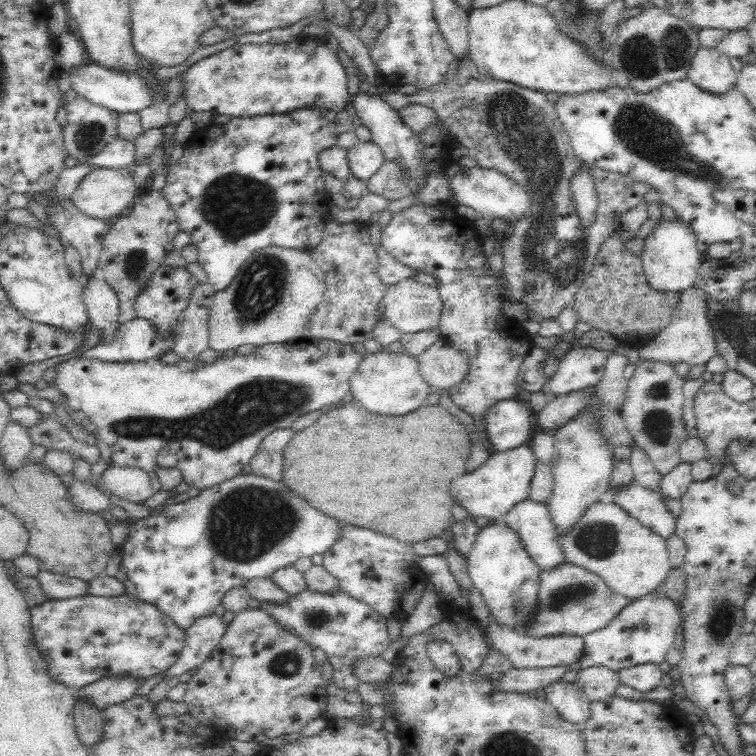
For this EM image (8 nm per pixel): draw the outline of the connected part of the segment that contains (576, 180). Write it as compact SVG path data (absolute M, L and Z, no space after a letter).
M588 165L580 168L570 180L570 193L574 211L580 215L580 225L587 227L594 220L597 207L597 192Z

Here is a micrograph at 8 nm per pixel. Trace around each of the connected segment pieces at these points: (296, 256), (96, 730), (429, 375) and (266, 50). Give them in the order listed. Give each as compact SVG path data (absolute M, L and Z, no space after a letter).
M282 247L252 252L232 282L214 295L208 318L209 348L224 352L242 344L259 347L298 339L325 290L324 272L309 252Z
M75 700L72 708L74 726L78 740L84 747L94 747L102 740L104 732L103 712L93 707L89 702Z
M439 338L417 356L420 376L433 390L447 390L458 384L469 369L467 355Z
M328 31L322 38L313 38L302 33L289 43L262 44L235 43L210 54L196 64L192 64L185 75L185 100L187 106L196 113L208 112L212 116L262 116L262 114L286 114L298 108L317 108L324 112L338 112L346 107L348 102L348 80L346 70L334 51L324 48L327 43Z

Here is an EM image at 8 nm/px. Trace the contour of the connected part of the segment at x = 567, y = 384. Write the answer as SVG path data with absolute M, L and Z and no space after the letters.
M590 345L570 349L559 361L556 374L547 378L540 391L546 396L558 396L596 386L604 376L608 355Z

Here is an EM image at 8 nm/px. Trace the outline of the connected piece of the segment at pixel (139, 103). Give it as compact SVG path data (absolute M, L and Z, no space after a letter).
M97 63L78 66L70 71L71 86L77 95L86 97L94 104L106 107L111 111L139 112L154 103L151 88L139 77L118 70L108 69Z

